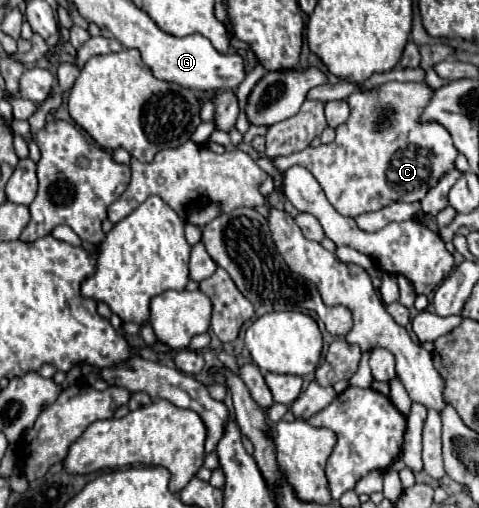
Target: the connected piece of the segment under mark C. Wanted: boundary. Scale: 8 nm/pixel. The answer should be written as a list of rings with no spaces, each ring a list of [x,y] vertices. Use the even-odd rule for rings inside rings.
[[[389,81],[369,91],[357,89],[345,99],[351,107],[351,117],[335,129],[337,137],[333,143],[307,147],[293,155],[277,157],[273,163],[281,171],[287,171],[291,165],[307,167],[323,187],[329,203],[345,217],[355,219],[395,201],[421,201],[455,167],[459,155],[443,125],[419,121],[433,93],[427,83],[401,81]],[[381,113],[389,113],[385,127],[377,127]]]

